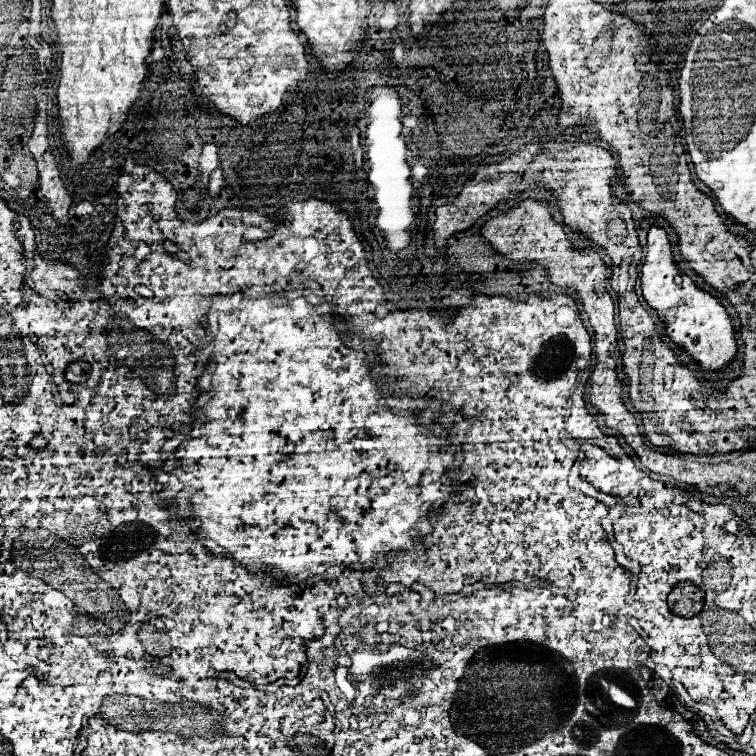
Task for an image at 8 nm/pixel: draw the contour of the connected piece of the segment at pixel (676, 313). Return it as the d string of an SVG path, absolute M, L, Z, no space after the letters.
M650 227L648 231L640 287L644 301L658 313L660 321L666 325L666 335L672 339L672 343L684 349L684 353L694 363L698 363L702 371L720 371L736 359L738 349L730 315L716 297L700 291L690 277L678 271L676 263L672 261L672 249L666 231L660 227Z

